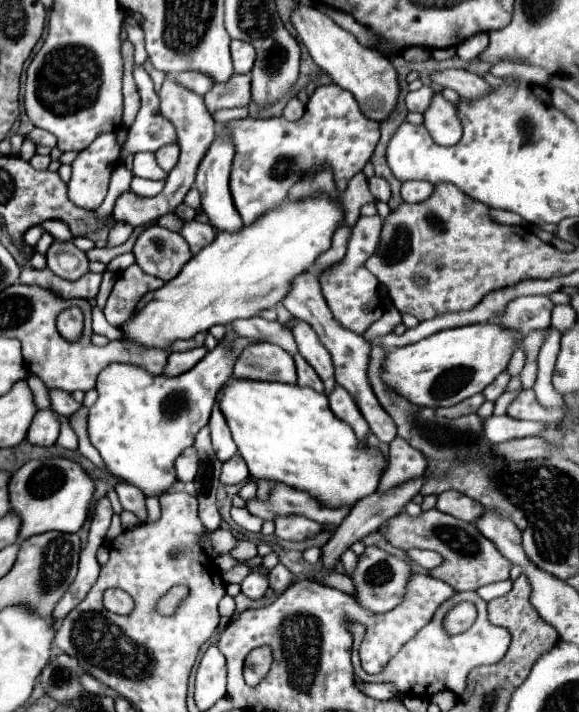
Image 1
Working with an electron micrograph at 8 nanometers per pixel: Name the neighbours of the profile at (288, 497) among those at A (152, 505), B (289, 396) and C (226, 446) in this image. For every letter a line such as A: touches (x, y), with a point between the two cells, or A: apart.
A: apart
B: touches (311, 495)
C: apart

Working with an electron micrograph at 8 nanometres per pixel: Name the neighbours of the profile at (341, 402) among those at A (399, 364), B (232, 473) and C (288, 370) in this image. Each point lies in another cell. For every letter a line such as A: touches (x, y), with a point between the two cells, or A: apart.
A: apart
B: apart
C: apart

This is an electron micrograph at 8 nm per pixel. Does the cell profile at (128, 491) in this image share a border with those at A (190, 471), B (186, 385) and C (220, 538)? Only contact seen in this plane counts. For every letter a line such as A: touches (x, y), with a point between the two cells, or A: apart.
A: apart
B: touches (132, 485)
C: apart

